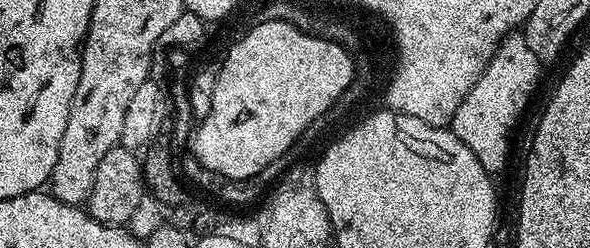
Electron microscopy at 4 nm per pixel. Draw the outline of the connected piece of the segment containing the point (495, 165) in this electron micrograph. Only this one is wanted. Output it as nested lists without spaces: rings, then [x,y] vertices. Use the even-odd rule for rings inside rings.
[[[511,33],[503,39],[494,56],[488,61],[484,73],[468,89],[460,109],[456,109],[452,130],[454,135],[476,153],[485,171],[497,173],[506,167],[506,154],[510,151],[510,134],[538,83],[538,55],[525,44],[522,33]]]

